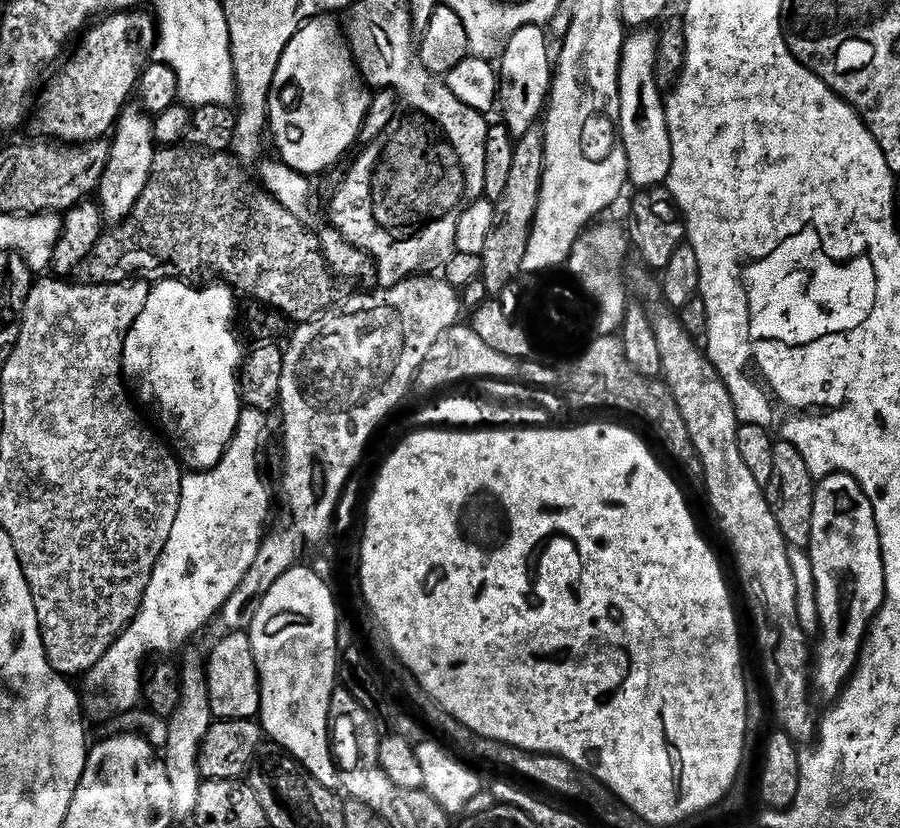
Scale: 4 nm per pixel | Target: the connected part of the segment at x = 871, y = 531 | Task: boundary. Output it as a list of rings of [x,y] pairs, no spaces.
[[[836,472],[816,484],[812,540],[806,551],[812,559],[816,605],[820,615],[820,645],[816,648],[816,654],[814,650],[816,688],[822,695],[836,698],[844,691],[856,665],[860,663],[860,653],[864,651],[864,641],[868,638],[872,621],[880,615],[880,610],[884,607],[884,559],[880,549],[880,531],[876,525],[874,506],[854,477],[846,475],[845,472]]]

